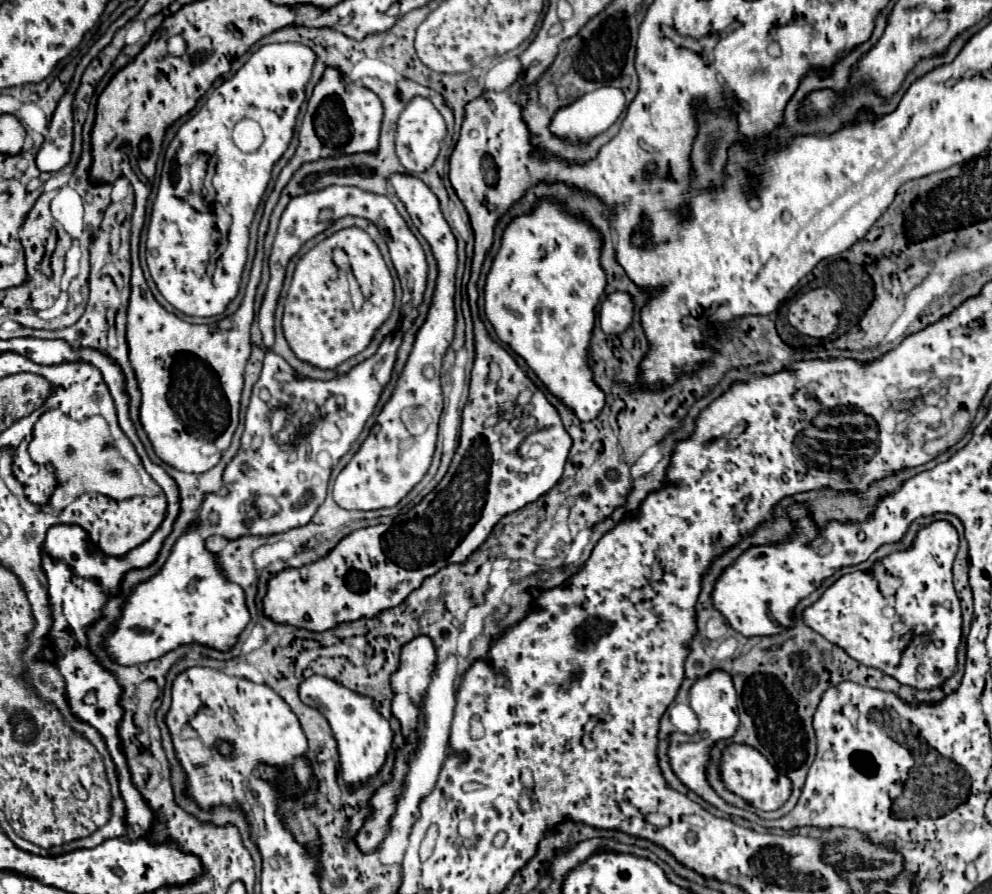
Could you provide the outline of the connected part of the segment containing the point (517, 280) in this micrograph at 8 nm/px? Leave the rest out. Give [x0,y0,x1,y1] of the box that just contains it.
[484,197,606,421]

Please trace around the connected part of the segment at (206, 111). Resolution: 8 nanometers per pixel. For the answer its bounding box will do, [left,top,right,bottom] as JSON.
[146,43,312,315]

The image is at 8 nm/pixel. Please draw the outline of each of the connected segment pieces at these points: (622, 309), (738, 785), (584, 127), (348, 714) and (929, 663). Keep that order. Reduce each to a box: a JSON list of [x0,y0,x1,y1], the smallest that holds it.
[[600,291,634,333],[720,743,792,811],[550,87,626,141],[298,675,392,785],[802,521,962,689]]

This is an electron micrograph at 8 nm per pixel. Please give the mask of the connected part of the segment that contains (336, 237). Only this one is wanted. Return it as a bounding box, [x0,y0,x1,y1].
[284,227,394,369]

